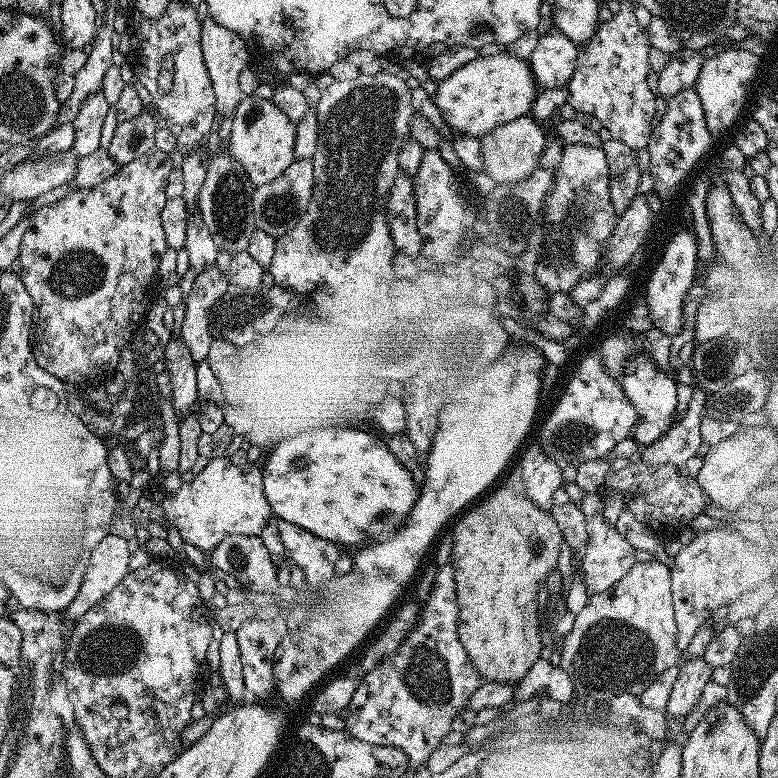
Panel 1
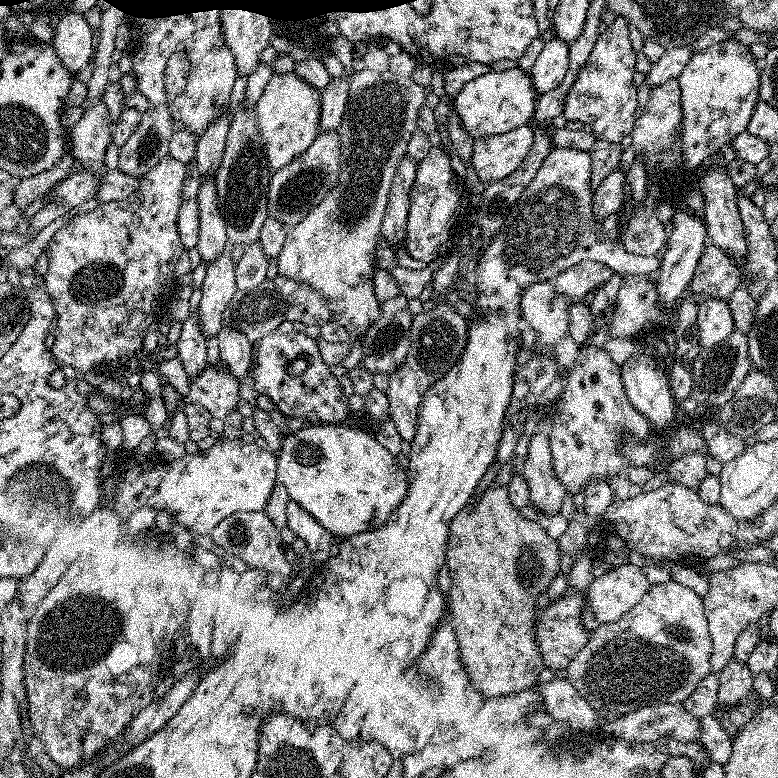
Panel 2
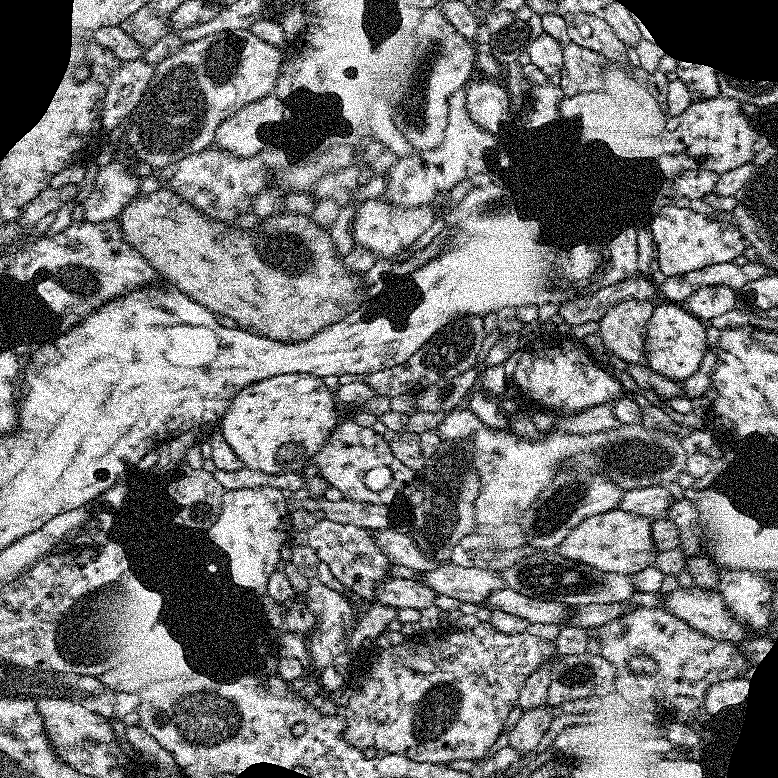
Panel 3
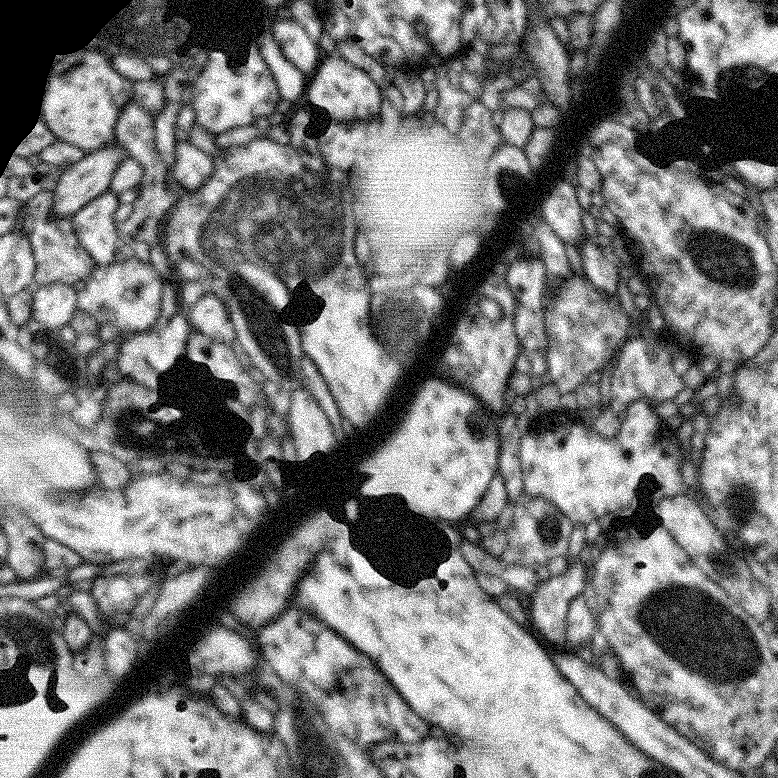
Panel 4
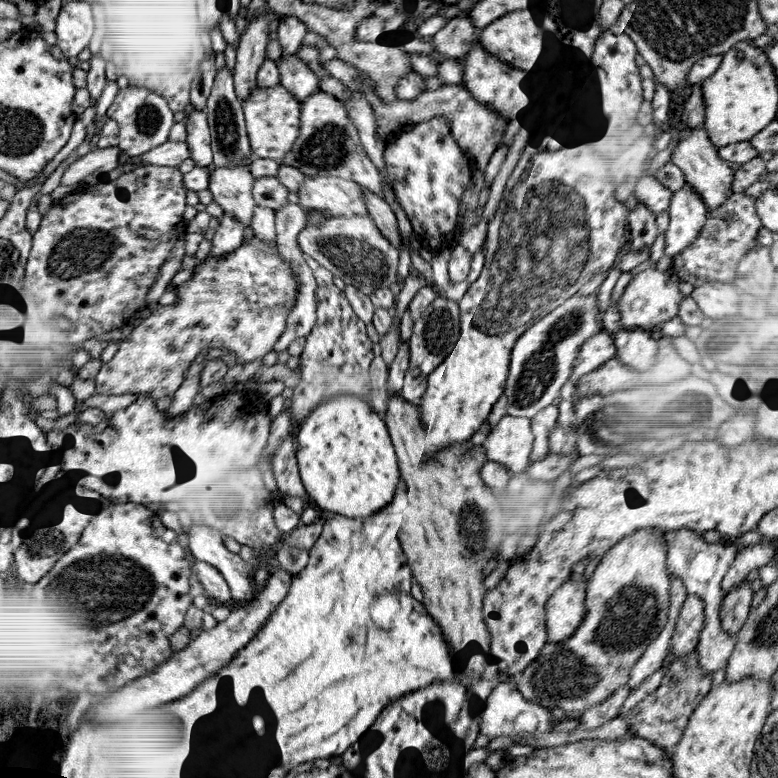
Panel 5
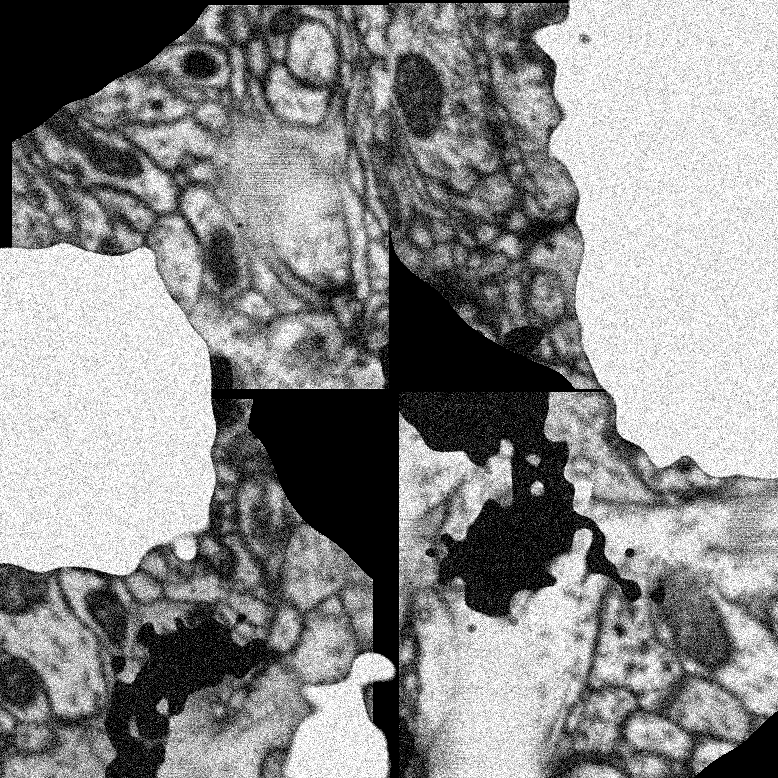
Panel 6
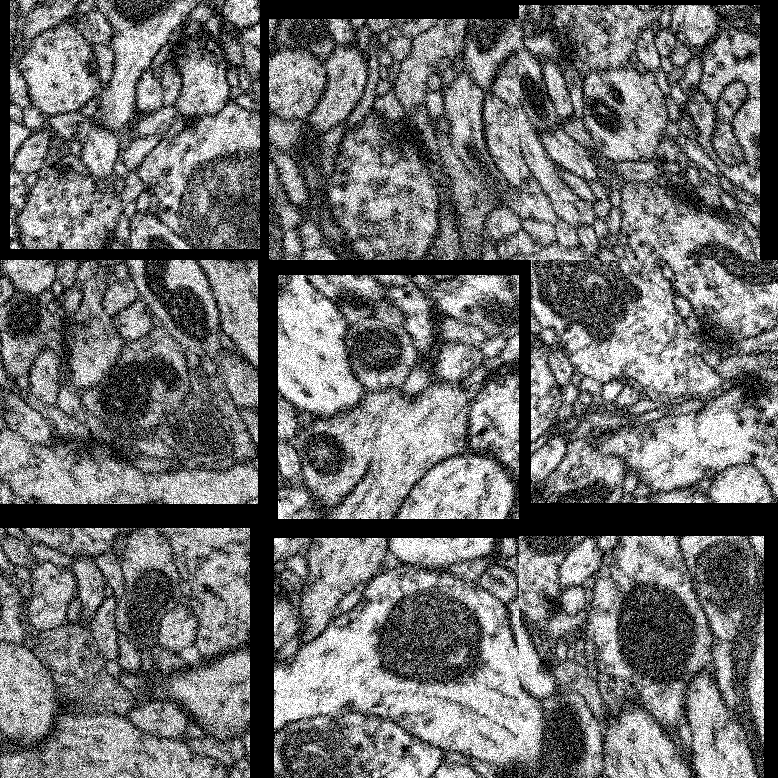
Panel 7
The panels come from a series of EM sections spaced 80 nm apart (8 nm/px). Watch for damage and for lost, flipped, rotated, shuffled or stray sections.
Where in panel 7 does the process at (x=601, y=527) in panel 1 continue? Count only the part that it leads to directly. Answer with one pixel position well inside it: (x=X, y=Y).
(x=178, y=630)

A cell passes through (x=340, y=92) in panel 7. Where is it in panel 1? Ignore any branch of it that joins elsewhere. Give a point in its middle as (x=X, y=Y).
(x=511, y=153)

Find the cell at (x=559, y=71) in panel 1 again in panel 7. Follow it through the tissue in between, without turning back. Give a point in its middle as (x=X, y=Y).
(x=241, y=9)

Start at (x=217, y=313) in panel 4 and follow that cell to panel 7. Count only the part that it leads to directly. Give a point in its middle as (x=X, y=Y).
(x=138, y=318)

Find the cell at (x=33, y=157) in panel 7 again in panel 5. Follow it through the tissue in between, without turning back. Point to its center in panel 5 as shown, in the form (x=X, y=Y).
(x=772, y=213)

